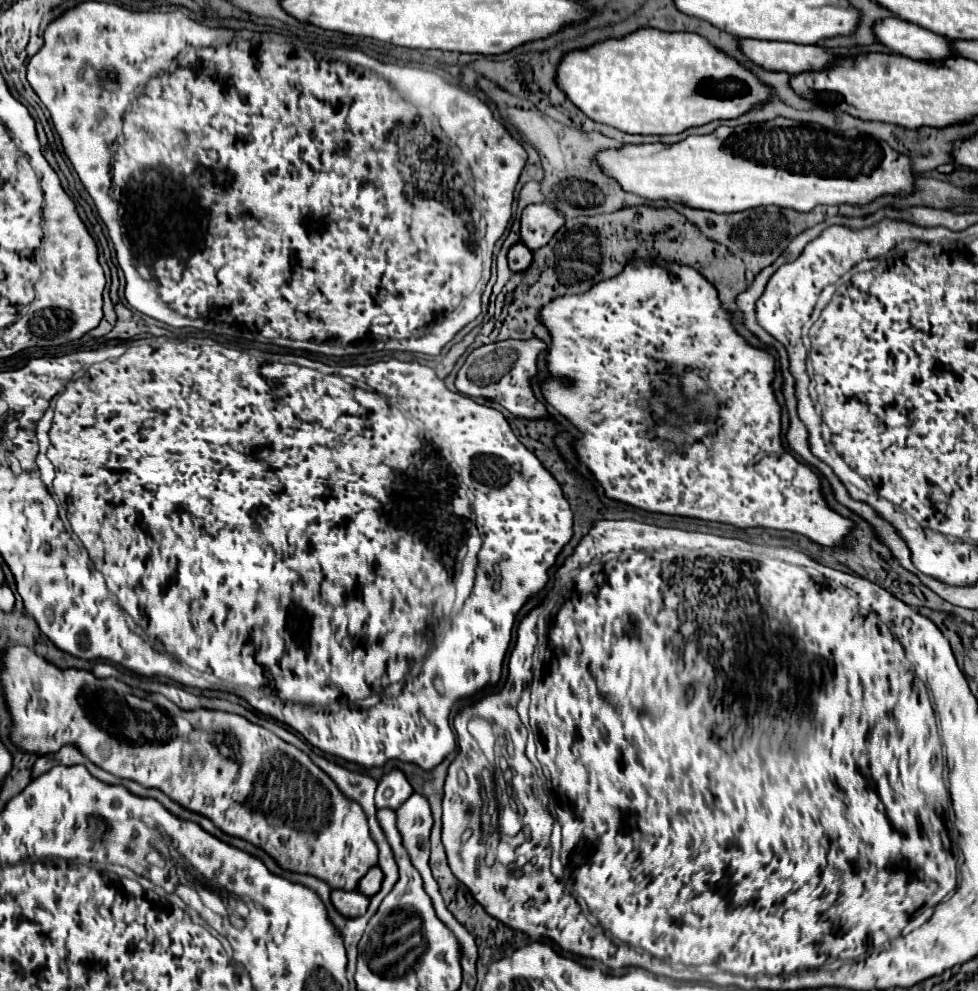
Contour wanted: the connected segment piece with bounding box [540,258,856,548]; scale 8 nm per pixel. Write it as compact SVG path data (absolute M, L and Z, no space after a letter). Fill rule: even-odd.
M636 258L628 262L622 274L598 282L584 294L554 298L540 310L540 322L552 336L550 356L546 356L550 378L542 382L542 394L550 406L576 424L580 432L580 438L574 442L576 456L594 474L610 500L646 512L722 522L742 530L788 530L802 534L824 548L846 548L844 540L856 524L826 504L816 472L798 462L782 446L780 404L776 402L772 388L776 366L774 356L750 346L734 330L732 314L722 308L714 284L698 270L664 262L662 258ZM650 356L654 356L656 362L650 362ZM669 363L673 364L677 375L663 373ZM685 371L704 376L710 390L724 400L724 406L718 410L718 432L696 441L682 454L676 454L666 446L656 446L654 440L648 438L648 434L653 434L651 424L664 419L651 413L649 401L640 396L642 392L660 395L664 387L680 389L680 379ZM562 378L566 378L568 384L564 384Z

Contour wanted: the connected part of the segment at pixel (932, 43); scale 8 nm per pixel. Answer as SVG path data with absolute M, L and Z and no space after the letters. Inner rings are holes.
M886 18L886 20L878 22L874 28L874 34L892 52L908 56L912 60L940 60L940 58L956 56L956 54L952 54L952 40L950 38L940 38L940 34L932 34L930 30L924 30L920 26L912 26L910 22L904 22L900 18Z

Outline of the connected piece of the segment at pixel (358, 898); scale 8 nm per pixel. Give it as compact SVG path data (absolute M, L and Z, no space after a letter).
M332 890L330 898L332 898L332 904L336 906L336 910L340 910L340 914L348 916L348 918L358 918L360 914L364 914L364 910L368 908L368 902L370 902L370 898L366 898L358 890L352 890L352 892Z

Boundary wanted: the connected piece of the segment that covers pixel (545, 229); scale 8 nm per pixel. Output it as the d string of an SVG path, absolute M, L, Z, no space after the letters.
M532 204L522 212L522 242L530 250L538 250L552 240L564 222L564 214L560 214L556 208L548 204Z

